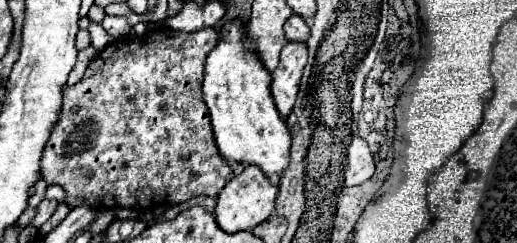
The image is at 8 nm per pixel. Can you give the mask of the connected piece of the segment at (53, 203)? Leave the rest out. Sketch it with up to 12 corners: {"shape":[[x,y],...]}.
{"shape":[[45,198],[37,206],[37,218],[33,226],[45,224],[55,208],[59,206],[57,200]]}

